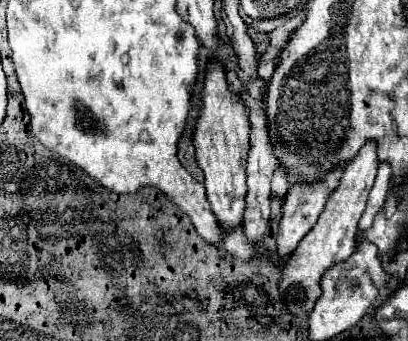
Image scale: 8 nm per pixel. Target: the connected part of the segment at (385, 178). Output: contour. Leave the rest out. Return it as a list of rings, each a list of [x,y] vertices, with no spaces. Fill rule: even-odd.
[[[380,163],[374,185],[369,193],[366,209],[359,221],[359,231],[365,231],[371,227],[375,213],[379,211],[386,201],[390,187],[392,169],[387,163]]]

